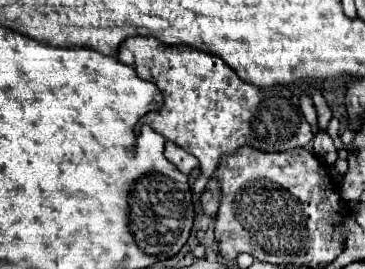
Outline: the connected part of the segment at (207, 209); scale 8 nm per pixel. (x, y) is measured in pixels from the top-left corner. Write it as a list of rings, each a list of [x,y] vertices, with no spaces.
[[[214,177],[208,181],[200,201],[202,201],[202,213],[204,215],[208,215],[208,217],[216,215],[216,209],[218,209],[218,183],[214,181]]]

